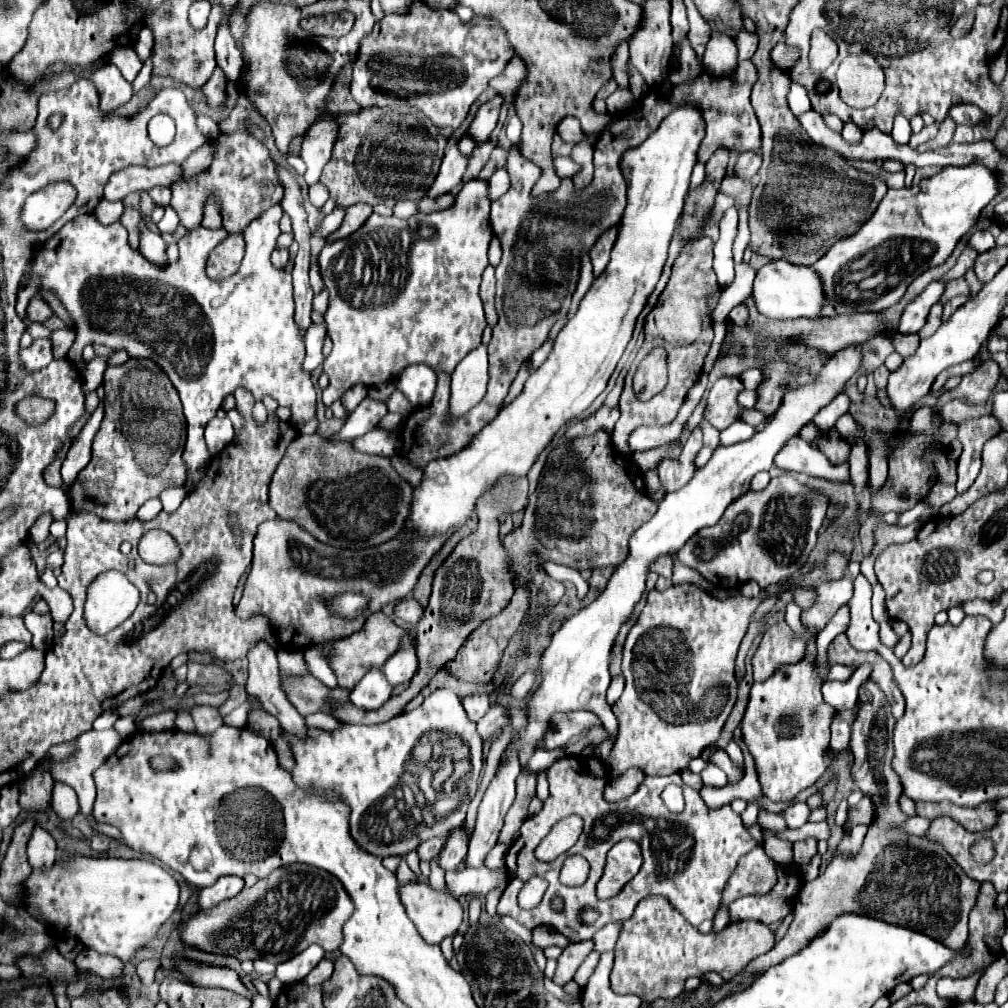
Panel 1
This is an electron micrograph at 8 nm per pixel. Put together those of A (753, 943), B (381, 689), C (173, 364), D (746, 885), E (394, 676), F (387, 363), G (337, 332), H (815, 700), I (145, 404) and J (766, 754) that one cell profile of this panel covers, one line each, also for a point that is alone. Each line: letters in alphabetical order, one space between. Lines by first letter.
A
B
C
D
E
F G
H J
I

